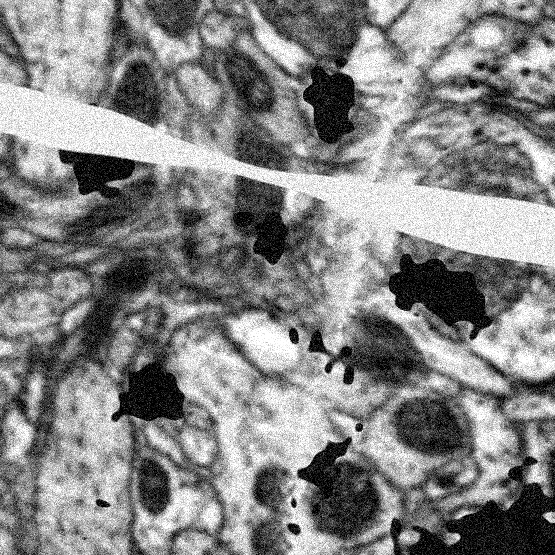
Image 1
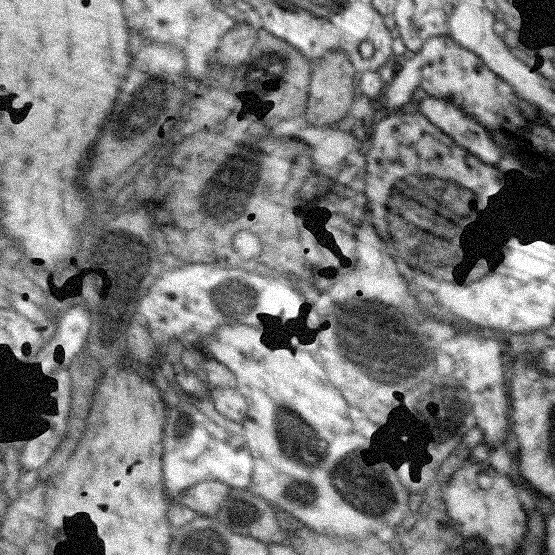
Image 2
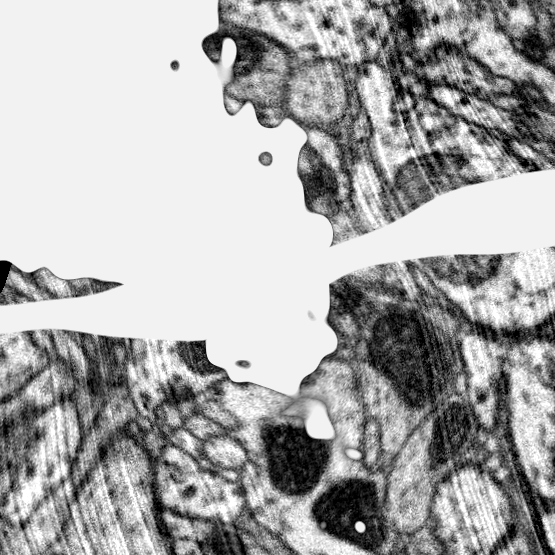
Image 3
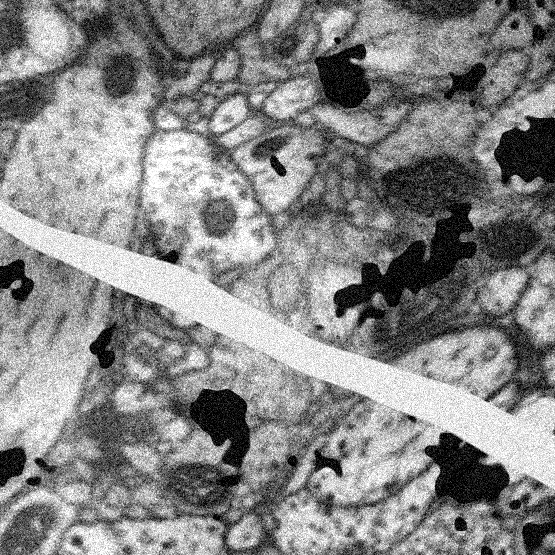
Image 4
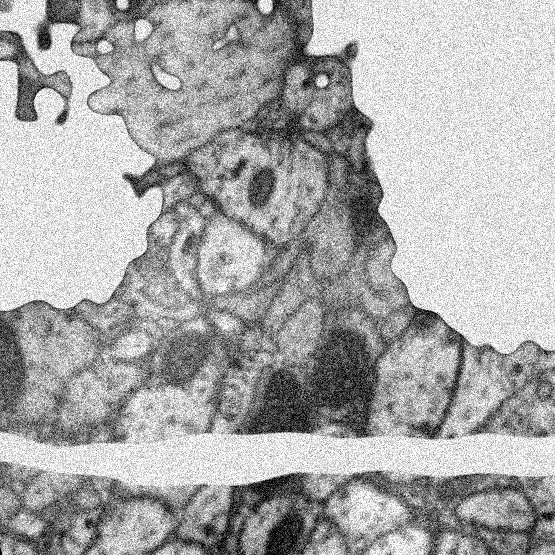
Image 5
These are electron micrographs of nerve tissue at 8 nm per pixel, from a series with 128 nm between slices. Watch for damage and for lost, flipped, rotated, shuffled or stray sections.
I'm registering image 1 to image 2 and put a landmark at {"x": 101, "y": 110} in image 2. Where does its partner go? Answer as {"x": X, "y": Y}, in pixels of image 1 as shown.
{"x": 109, "y": 74}

